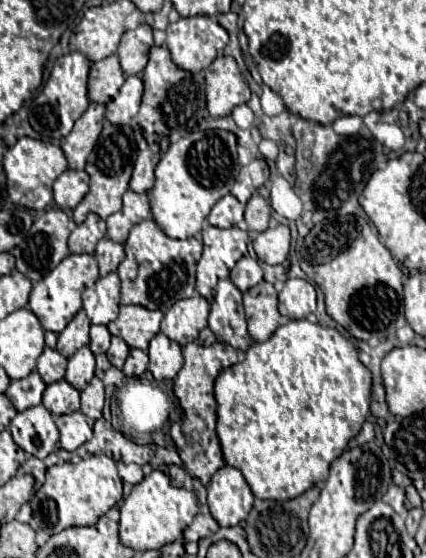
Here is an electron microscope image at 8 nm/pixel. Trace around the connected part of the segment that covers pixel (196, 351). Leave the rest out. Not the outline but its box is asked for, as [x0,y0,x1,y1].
[174,342,238,486]

